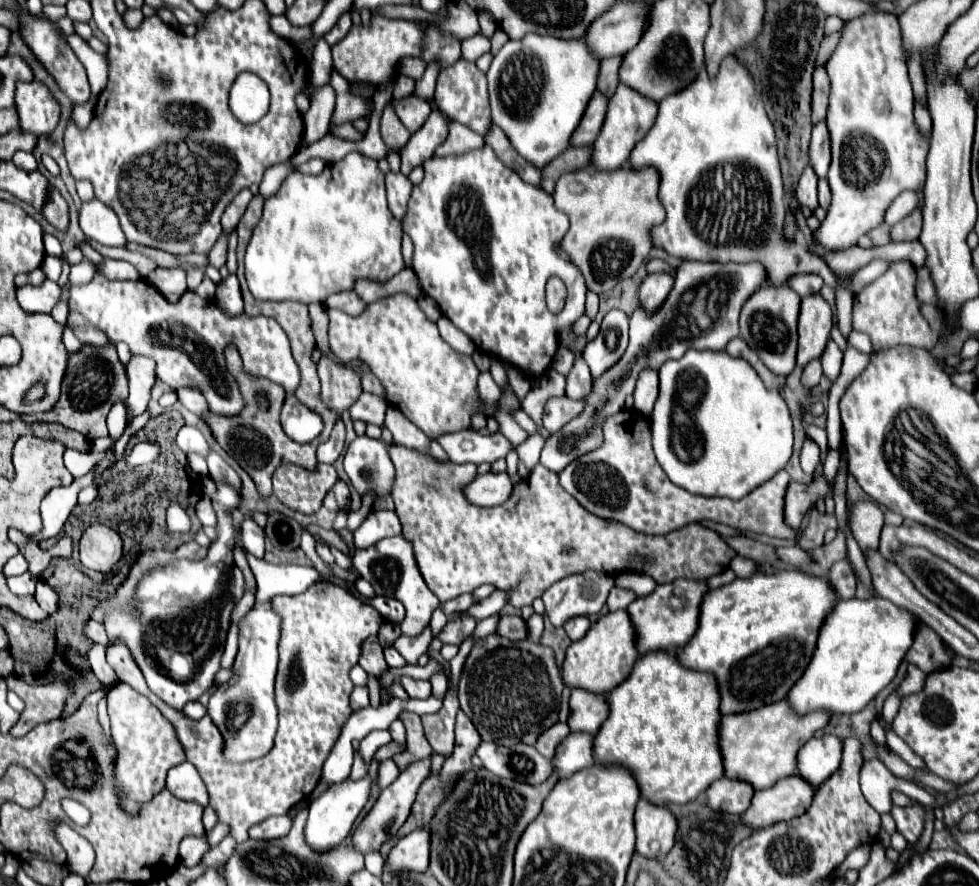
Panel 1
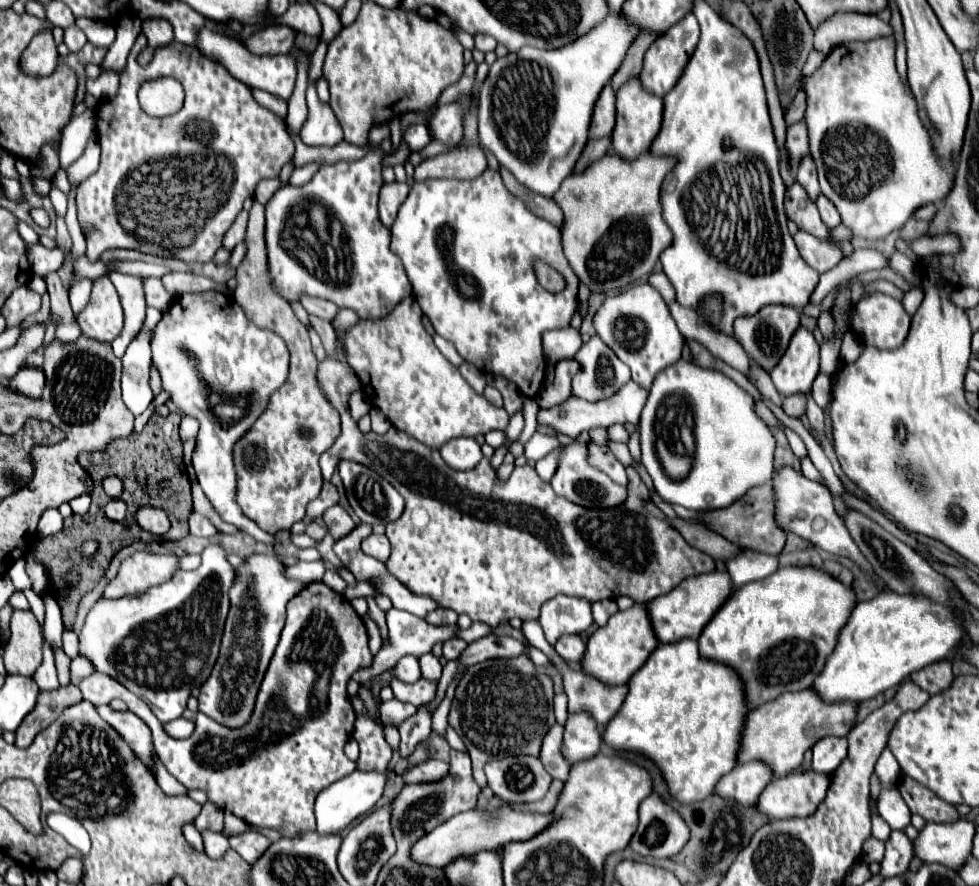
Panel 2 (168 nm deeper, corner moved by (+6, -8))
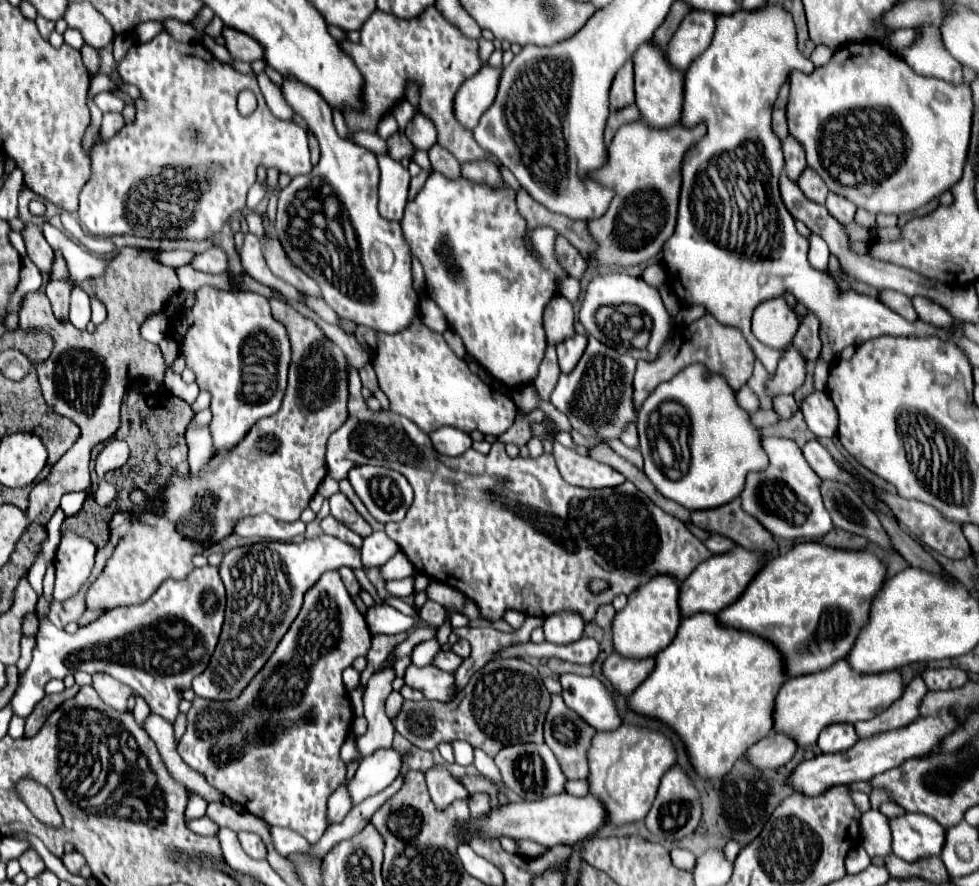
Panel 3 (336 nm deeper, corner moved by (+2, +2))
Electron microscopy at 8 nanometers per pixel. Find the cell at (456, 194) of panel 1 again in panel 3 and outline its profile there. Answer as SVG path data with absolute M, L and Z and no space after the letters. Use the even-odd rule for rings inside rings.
M432 172L416 198L408 200L400 226L404 240L410 246L410 254L424 266L430 298L444 312L450 330L462 338L468 354L492 378L510 388L532 384L546 350L542 324L544 308L548 300L560 294L560 284L568 276L554 250L558 234L552 232L552 228L534 228L530 232L532 244L540 256L538 260L524 246L526 224L518 214L516 192L510 186L488 188L488 184L476 184L466 178L448 178L440 172Z

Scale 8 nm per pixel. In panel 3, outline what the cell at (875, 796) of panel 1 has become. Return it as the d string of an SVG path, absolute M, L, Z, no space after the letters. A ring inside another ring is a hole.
M864 814L860 820L860 846L874 856L886 858L892 852L888 818L884 814Z

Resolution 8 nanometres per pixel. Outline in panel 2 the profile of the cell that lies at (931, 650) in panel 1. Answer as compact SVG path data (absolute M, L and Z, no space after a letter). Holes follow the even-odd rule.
M944 660L944 662L932 664L932 666L926 666L924 670L914 672L910 678L914 684L918 684L928 694L940 694L940 690L950 688L950 684L954 680L952 664L948 660Z

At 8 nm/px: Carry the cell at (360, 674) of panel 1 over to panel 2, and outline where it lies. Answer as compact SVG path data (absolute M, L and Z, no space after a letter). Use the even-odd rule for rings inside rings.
M392 608L392 610L386 614L386 620L388 620L388 630L390 630L390 644L384 646L384 648L378 652L378 656L374 658L374 662L372 662L368 668L360 668L360 670L356 670L356 674L352 674L352 680L354 680L354 682L348 682L348 694L350 694L350 698L356 696L356 692L358 692L358 688L360 688L358 684L366 684L366 682L374 680L376 676L380 676L382 672L394 668L396 662L398 662L402 656L412 654L412 656L420 658L422 654L430 652L436 642L446 642L446 640L454 638L454 634L456 634L456 630L458 630L456 624L454 624L454 626L442 626L442 628L438 628L438 626L428 626L428 622L424 622L422 618L412 616L412 614L408 614L408 612L402 612L402 610L396 610L396 608Z

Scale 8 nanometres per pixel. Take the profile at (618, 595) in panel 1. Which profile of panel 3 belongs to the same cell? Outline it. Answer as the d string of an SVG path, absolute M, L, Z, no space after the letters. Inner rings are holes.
M602 604L602 606L596 610L596 618L594 618L594 622L596 622L598 626L602 626L604 630L610 630L610 624L612 624L614 614L616 614L616 610L614 610L612 604Z

